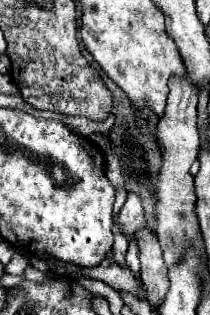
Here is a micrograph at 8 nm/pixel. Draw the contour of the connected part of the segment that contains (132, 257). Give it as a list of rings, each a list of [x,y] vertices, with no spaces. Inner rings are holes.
[[[130,240],[130,248],[126,254],[126,266],[134,272],[134,276],[140,280],[140,262],[138,262],[138,248],[136,248],[136,240]]]

